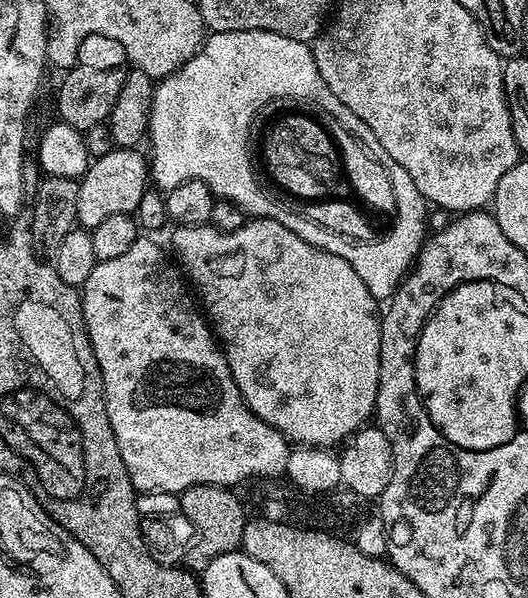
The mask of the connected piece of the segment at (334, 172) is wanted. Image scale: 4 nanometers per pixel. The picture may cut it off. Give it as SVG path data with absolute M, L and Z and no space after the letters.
M287 115L267 135L267 159L265 155L265 170L274 180L276 186L283 188L290 196L299 201L318 201L336 194L335 186L341 183L343 164L340 151L328 128L307 115Z

